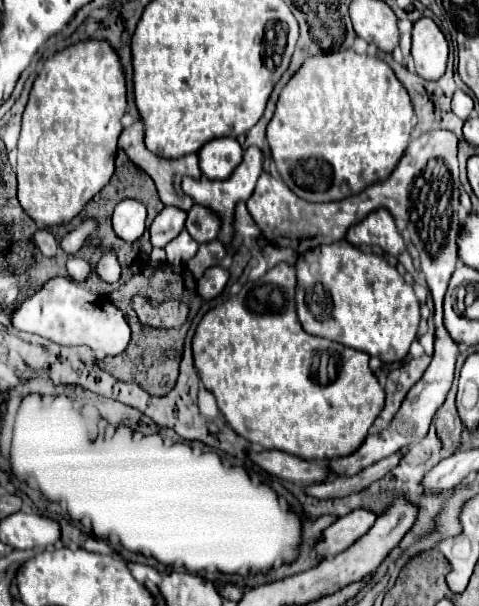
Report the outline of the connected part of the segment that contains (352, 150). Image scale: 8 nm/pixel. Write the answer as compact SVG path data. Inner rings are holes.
M347 49L309 57L301 65L279 95L275 115L267 125L267 143L281 179L297 197L309 203L329 203L385 181L405 153L411 129L413 107L409 95L389 65L377 57Z

